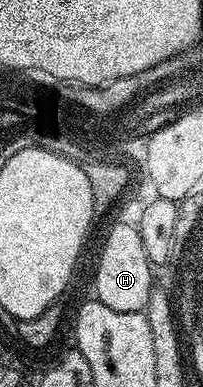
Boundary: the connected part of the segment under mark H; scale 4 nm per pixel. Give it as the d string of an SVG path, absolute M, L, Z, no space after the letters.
M117 222L113 226L105 236L101 257L97 260L96 299L101 300L103 306L111 306L111 310L139 312L148 309L153 296L155 268L149 263L147 250L143 250L143 238L139 238L139 230L135 225Z

